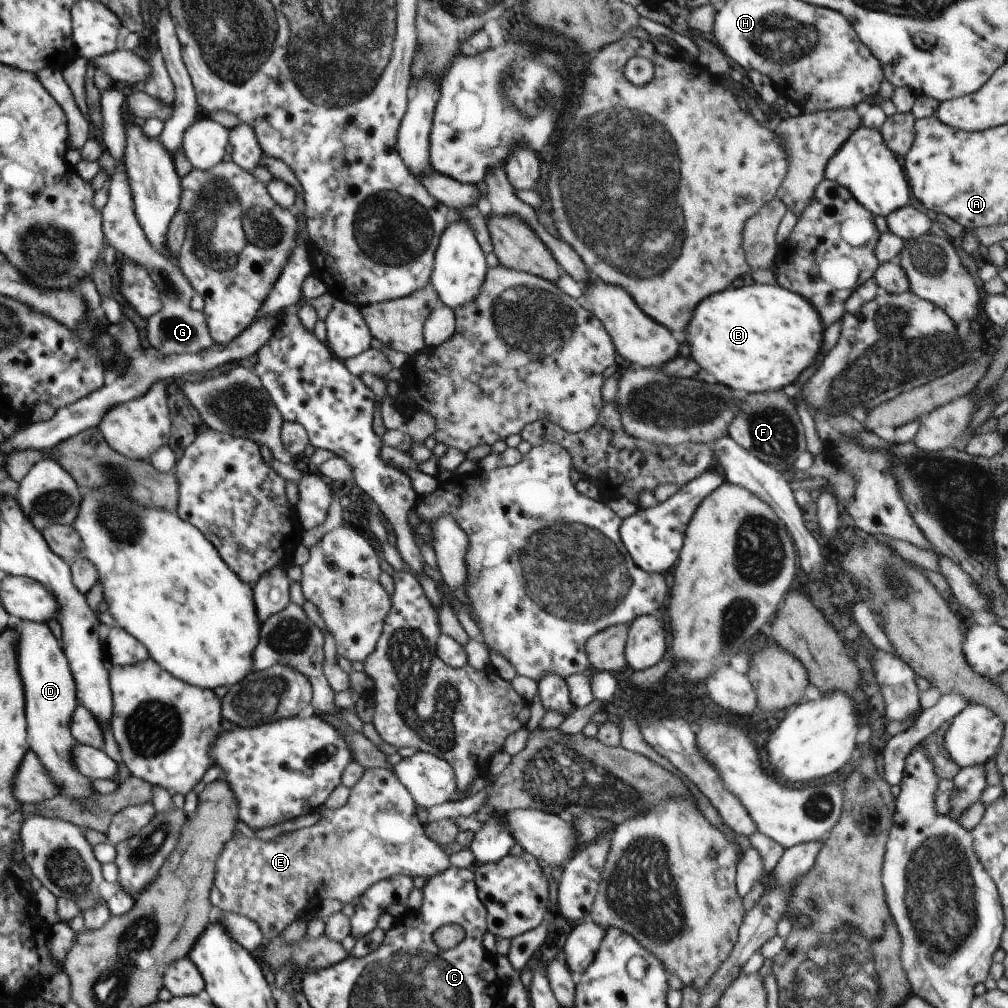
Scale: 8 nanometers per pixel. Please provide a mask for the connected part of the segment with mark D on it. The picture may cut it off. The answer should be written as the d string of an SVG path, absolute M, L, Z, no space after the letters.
M20 619L12 622L18 634L16 660L24 688L27 689L28 736L31 736L32 750L60 788L60 795L80 800L84 804L92 794L96 794L96 790L92 788L92 780L82 776L72 764L72 750L78 746L78 742L71 734L71 720L79 698L70 661L63 651L62 643L45 623Z

